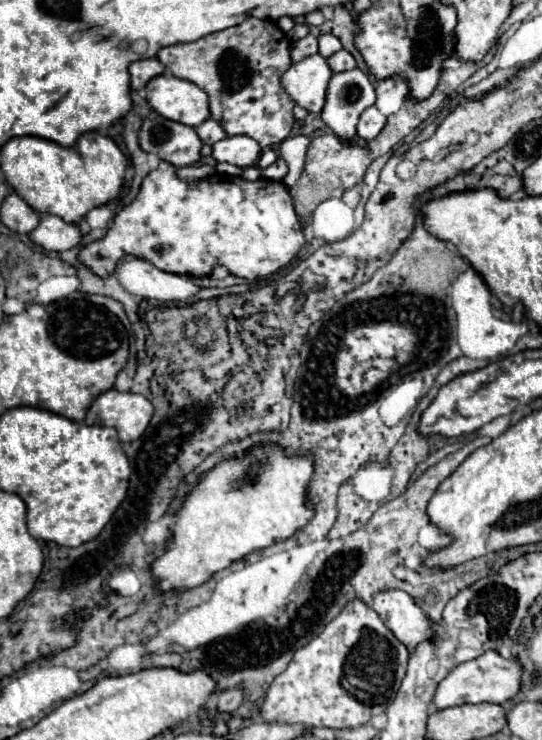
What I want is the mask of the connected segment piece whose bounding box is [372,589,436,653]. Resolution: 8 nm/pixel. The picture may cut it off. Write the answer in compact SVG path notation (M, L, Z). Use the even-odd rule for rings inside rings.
M394 589L376 593L372 609L380 615L380 619L394 633L394 637L406 645L410 653L414 653L420 643L430 641L436 635L428 615L404 591Z

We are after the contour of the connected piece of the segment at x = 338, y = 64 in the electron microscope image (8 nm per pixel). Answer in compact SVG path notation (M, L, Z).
M340 49L338 53L334 53L334 55L328 57L328 65L332 67L334 73L340 73L340 71L354 69L354 67L356 67L356 59L354 59L352 53L348 53L346 49Z

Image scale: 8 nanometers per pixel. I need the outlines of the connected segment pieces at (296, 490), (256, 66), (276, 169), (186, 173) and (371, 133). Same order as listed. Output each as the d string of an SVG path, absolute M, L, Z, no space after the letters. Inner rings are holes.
M260 445L256 449L252 449L244 459L220 463L202 477L190 495L186 495L184 507L178 511L176 525L172 529L172 543L166 553L152 565L152 573L160 581L160 589L168 591L198 587L216 571L226 569L232 561L292 537L296 529L304 527L308 519L312 519L312 511L304 505L308 479L312 475L312 457L288 457L276 445ZM256 449L260 451L260 459L252 459Z
M248 17L242 25L238 27L230 27L218 33L210 33L198 41L192 43L178 43L178 45L170 45L170 47L162 47L158 51L158 59L160 63L164 63L164 67L186 81L196 83L202 91L206 91L208 99L210 99L210 113L212 119L216 119L226 135L248 135L254 141L258 141L260 147L270 147L270 145L278 145L282 143L288 133L292 131L294 125L294 101L290 99L290 95L284 91L282 87L282 73L290 67L290 39L272 23L272 21L262 21L256 17Z
M278 159L274 165L270 165L262 171L262 175L266 179L272 179L272 181L282 181L286 177L286 173L288 173L288 165L282 159Z
M190 165L190 167L178 167L176 169L176 175L182 181L198 181L198 179L204 179L212 173L214 173L214 169L210 165L198 165L198 167Z
M368 107L362 115L360 115L360 121L358 121L358 135L366 141L374 139L382 127L386 123L386 117L376 109L376 107Z

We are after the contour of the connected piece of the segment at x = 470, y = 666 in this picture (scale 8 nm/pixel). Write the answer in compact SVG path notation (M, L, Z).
M486 651L484 655L464 661L456 665L438 685L436 695L434 695L434 705L438 709L444 707L454 707L454 705L464 705L464 703L504 703L512 699L520 687L522 687L522 663L516 655L502 657L498 651Z

